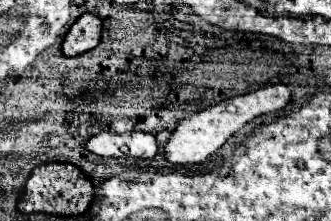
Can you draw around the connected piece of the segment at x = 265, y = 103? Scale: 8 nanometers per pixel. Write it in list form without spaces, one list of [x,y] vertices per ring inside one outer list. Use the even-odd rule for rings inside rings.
[[[268,85],[268,87],[256,89],[252,93],[220,101],[220,103],[216,103],[212,107],[202,109],[196,115],[190,115],[190,117],[182,119],[176,125],[176,129],[172,131],[168,143],[162,147],[162,153],[170,163],[202,163],[214,151],[218,151],[226,143],[226,139],[232,133],[236,133],[240,127],[244,127],[248,121],[252,121],[258,115],[278,111],[288,101],[290,101],[290,89],[286,85]]]

